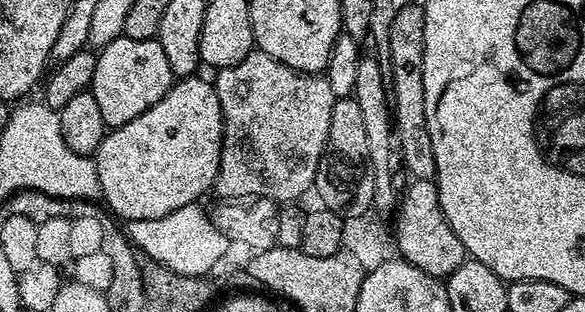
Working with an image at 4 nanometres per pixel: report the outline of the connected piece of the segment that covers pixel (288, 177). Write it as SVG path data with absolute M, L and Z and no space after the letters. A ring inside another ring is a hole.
M254 50L245 60L238 62L238 66L219 69L214 76L214 87L218 94L218 102L222 106L222 118L224 119L224 137L222 138L222 150L220 151L220 165L218 166L218 174L216 175L214 185L214 192L217 192L215 195L223 198L226 194L230 194L230 200L239 196L268 196L277 202L292 202L300 198L296 196L302 195L307 188L309 191L316 182L318 162L322 158L324 147L330 134L330 114L337 99L337 96L330 90L330 82L327 78L311 72L299 72L282 62L278 62L274 58L270 58L270 54Z

